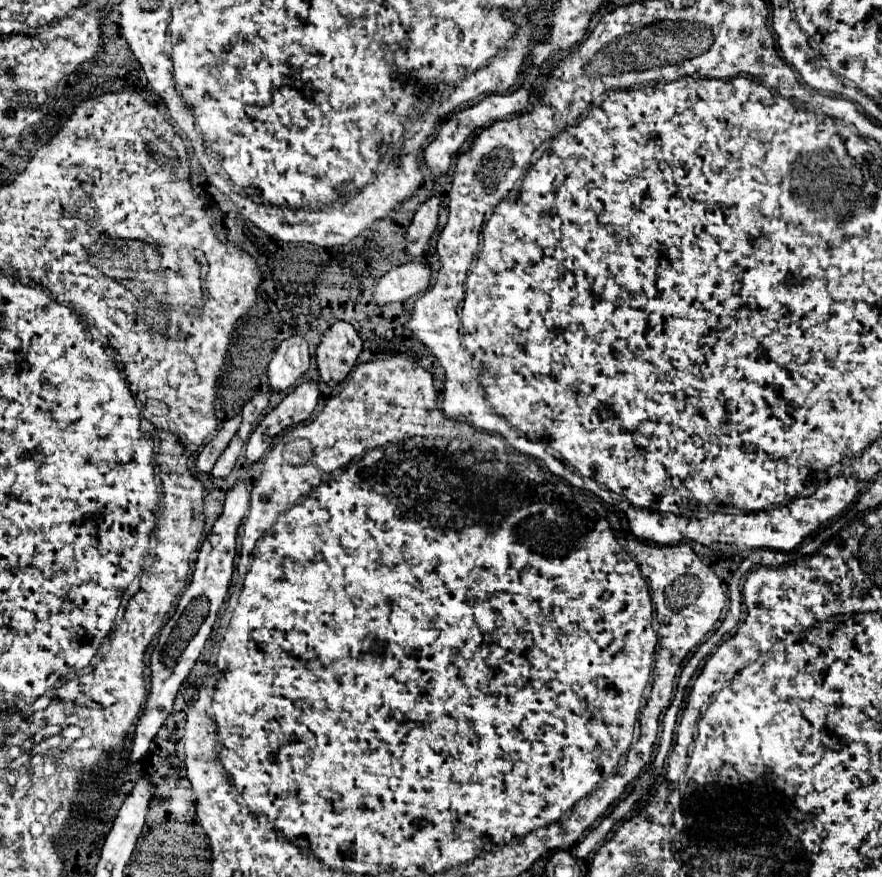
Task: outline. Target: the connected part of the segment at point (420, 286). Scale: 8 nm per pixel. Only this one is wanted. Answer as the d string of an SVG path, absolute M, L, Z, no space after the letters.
M406 261L390 269L374 289L376 305L386 305L392 301L406 301L414 295L420 295L430 285L430 267L422 261Z

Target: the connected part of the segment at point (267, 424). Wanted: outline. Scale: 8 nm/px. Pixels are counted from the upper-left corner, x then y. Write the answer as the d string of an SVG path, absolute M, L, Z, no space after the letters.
M306 381L300 383L294 391L290 391L254 429L246 445L246 459L248 463L256 463L262 453L270 447L272 439L280 435L284 429L306 421L318 405L320 397L320 383Z

